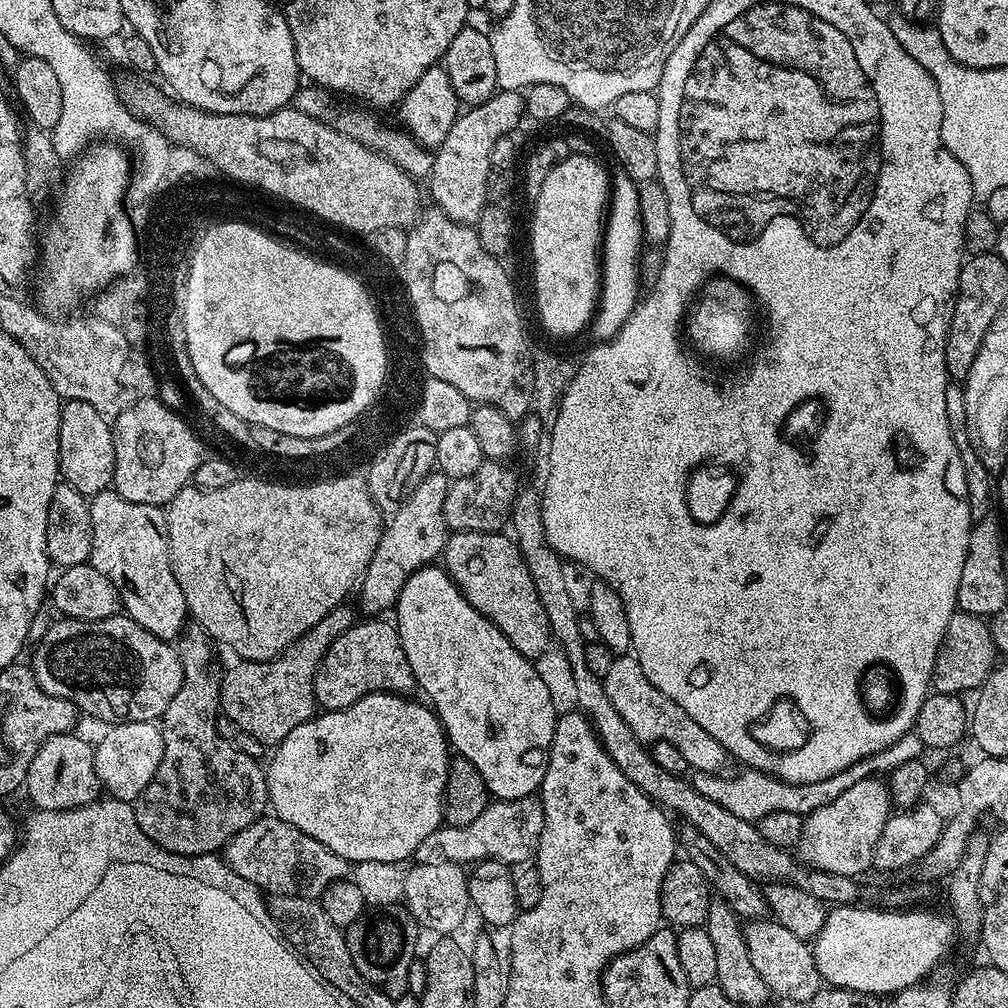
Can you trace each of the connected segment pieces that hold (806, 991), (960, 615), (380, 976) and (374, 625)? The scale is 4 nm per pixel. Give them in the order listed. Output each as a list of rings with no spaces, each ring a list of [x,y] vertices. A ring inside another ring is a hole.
[[[771,918],[753,919],[743,925],[743,930],[750,950],[750,962],[754,962],[754,970],[758,970],[762,982],[766,982],[769,993],[792,1004],[808,1006],[822,988],[811,947],[805,941],[794,938],[786,926]]]
[[[958,610],[950,618],[950,626],[946,626],[942,646],[936,655],[932,671],[932,688],[937,692],[946,693],[947,696],[960,696],[965,694],[964,692],[975,693],[997,664],[998,649],[989,621],[983,616]]]
[[[404,906],[381,907],[379,910],[365,911],[350,927],[343,929],[350,950],[362,977],[393,998],[407,997],[410,966],[417,959],[416,932],[418,925]]]
[[[388,618],[361,619],[326,650],[314,682],[316,702],[321,709],[337,712],[339,708],[349,708],[363,696],[375,692],[408,694],[416,688],[416,679],[410,670],[406,650],[402,650],[395,623],[384,619]]]

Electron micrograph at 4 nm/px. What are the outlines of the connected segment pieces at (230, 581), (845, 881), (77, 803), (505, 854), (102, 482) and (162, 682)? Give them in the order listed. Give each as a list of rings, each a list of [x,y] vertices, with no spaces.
[[[349,472],[319,480],[289,478],[288,488],[269,487],[269,484],[260,483],[238,484],[236,481],[222,489],[189,486],[183,488],[175,498],[167,501],[168,549],[172,573],[174,578],[178,578],[178,586],[182,586],[182,594],[186,598],[191,619],[201,624],[217,645],[225,644],[226,647],[233,648],[240,660],[273,660],[275,656],[285,652],[306,630],[320,622],[330,610],[348,598],[350,590],[355,589],[366,572],[384,527],[384,516],[371,498],[369,481],[363,475],[362,477],[356,475],[357,473]]]
[[[527,488],[516,493],[516,501],[512,503],[510,528],[513,528],[511,531],[514,533],[514,539],[519,544],[520,552],[530,570],[530,578],[534,578],[534,590],[538,590],[538,598],[552,627],[552,639],[557,645],[560,643],[560,648],[568,659],[568,668],[572,671],[573,682],[576,683],[575,707],[590,718],[600,745],[604,747],[614,766],[618,766],[618,770],[622,770],[622,774],[626,774],[626,778],[630,778],[630,782],[634,782],[638,790],[645,792],[661,808],[672,814],[677,812],[688,822],[687,825],[709,839],[730,863],[752,881],[793,884],[806,890],[806,894],[814,894],[814,898],[823,900],[829,906],[856,904],[859,901],[860,888],[853,877],[809,870],[789,849],[770,846],[770,842],[762,838],[753,821],[738,818],[738,814],[730,814],[730,810],[722,810],[718,802],[710,802],[710,798],[698,794],[696,787],[687,779],[666,774],[666,770],[662,770],[662,766],[654,762],[645,741],[639,740],[634,730],[630,730],[630,726],[622,722],[622,714],[618,714],[618,710],[614,710],[614,702],[606,698],[603,679],[590,674],[590,666],[586,666],[586,643],[578,630],[580,613],[576,611],[566,592],[563,577],[565,561],[548,545],[542,526],[541,493],[537,489],[535,492],[534,489]]]
[[[63,732],[52,736],[34,754],[22,785],[23,791],[28,791],[28,800],[33,809],[61,812],[94,804],[101,799],[102,789],[94,766],[93,745],[88,745],[82,737],[76,735]]]
[[[527,796],[521,800],[493,799],[470,822],[470,826],[441,826],[418,846],[414,857],[417,864],[434,864],[441,860],[449,864],[472,866],[481,860],[497,860],[506,865],[532,860],[542,838],[544,807],[539,799]]]
[[[63,401],[58,426],[58,454],[63,483],[74,486],[74,490],[78,490],[82,495],[91,498],[113,487],[116,455],[112,424],[109,417],[103,416],[88,402]]]
[[[127,614],[105,620],[70,620],[56,618],[45,630],[32,652],[30,667],[38,686],[54,698],[66,698],[81,713],[107,722],[153,722],[163,717],[166,706],[182,686],[180,653],[169,641],[160,640],[150,630],[142,630]]]

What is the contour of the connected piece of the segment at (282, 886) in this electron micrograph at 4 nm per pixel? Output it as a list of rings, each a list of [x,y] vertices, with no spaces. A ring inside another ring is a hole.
[[[265,814],[246,830],[234,834],[222,849],[222,859],[234,870],[234,874],[246,878],[246,882],[259,888],[261,893],[274,896],[296,895],[315,900],[334,882],[345,879],[350,872],[349,861],[334,850],[322,846],[318,838],[302,834],[290,822],[280,820],[274,814]]]

